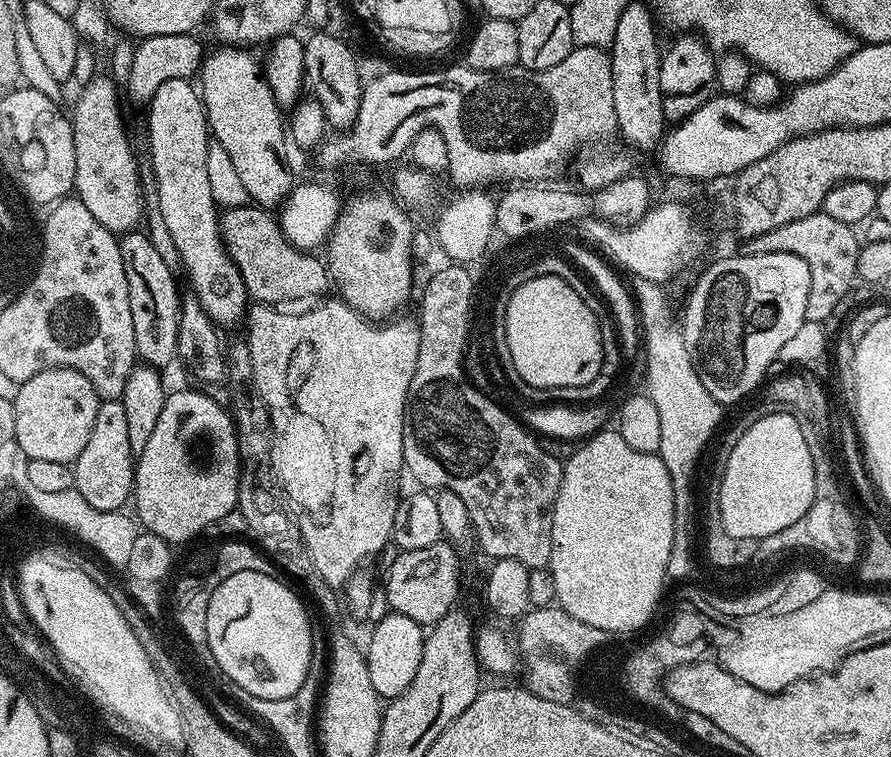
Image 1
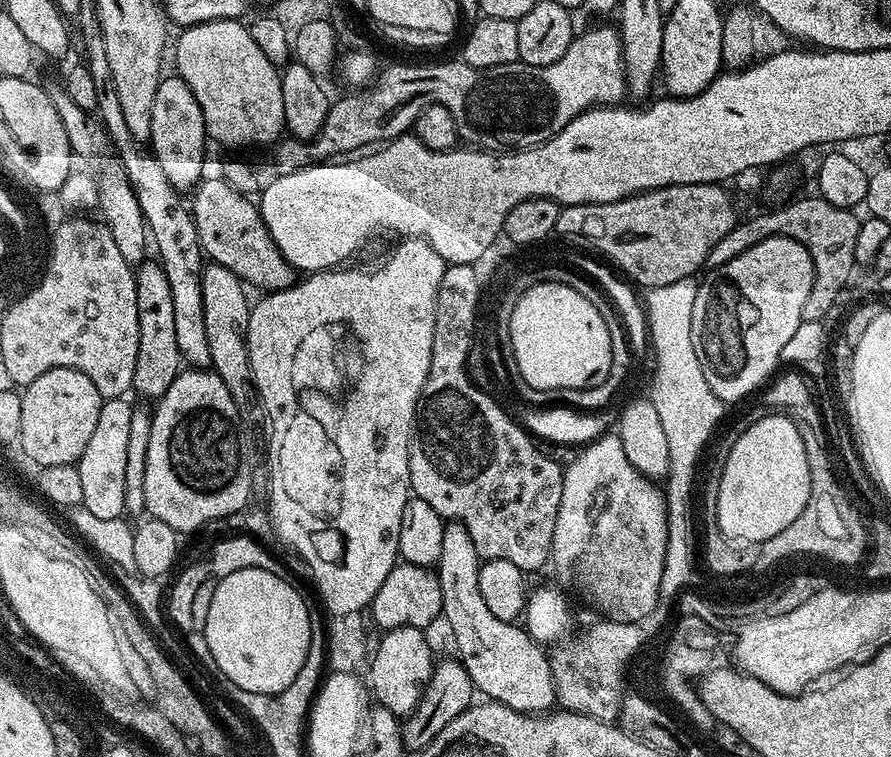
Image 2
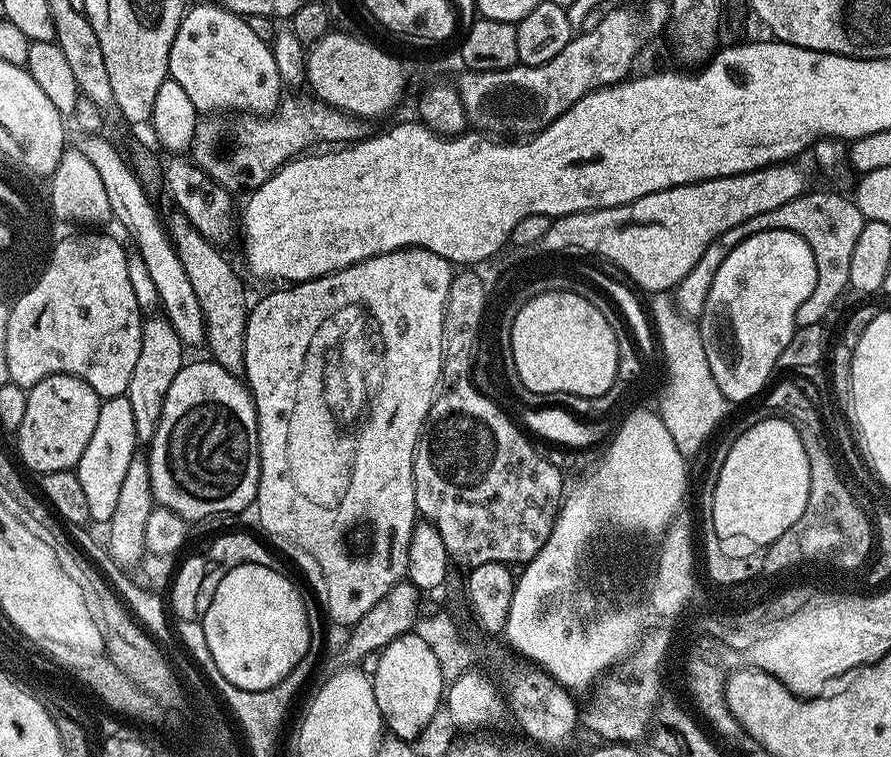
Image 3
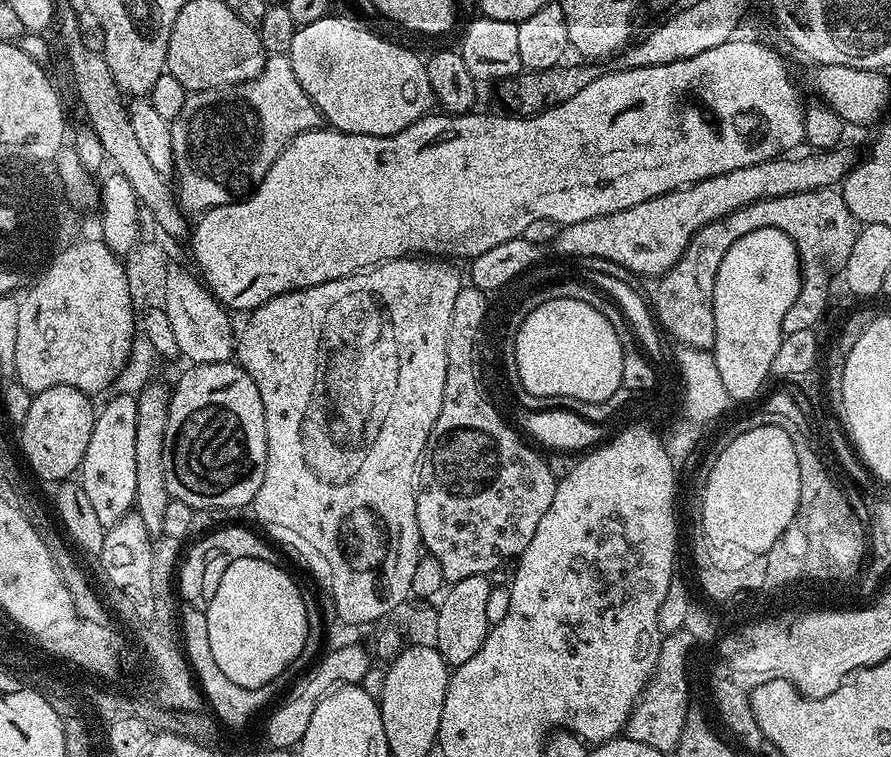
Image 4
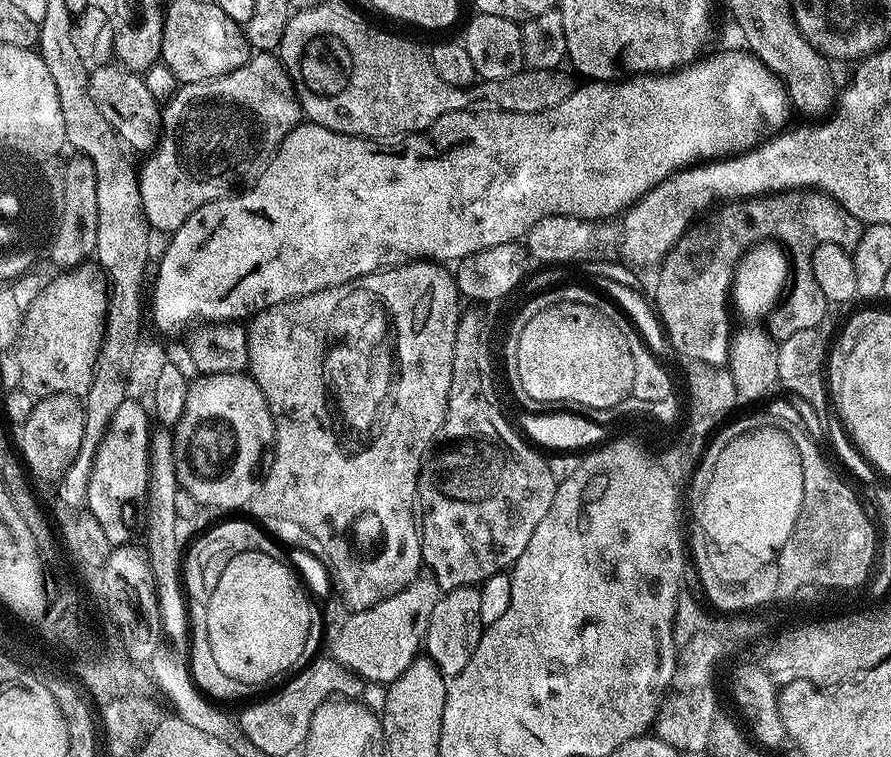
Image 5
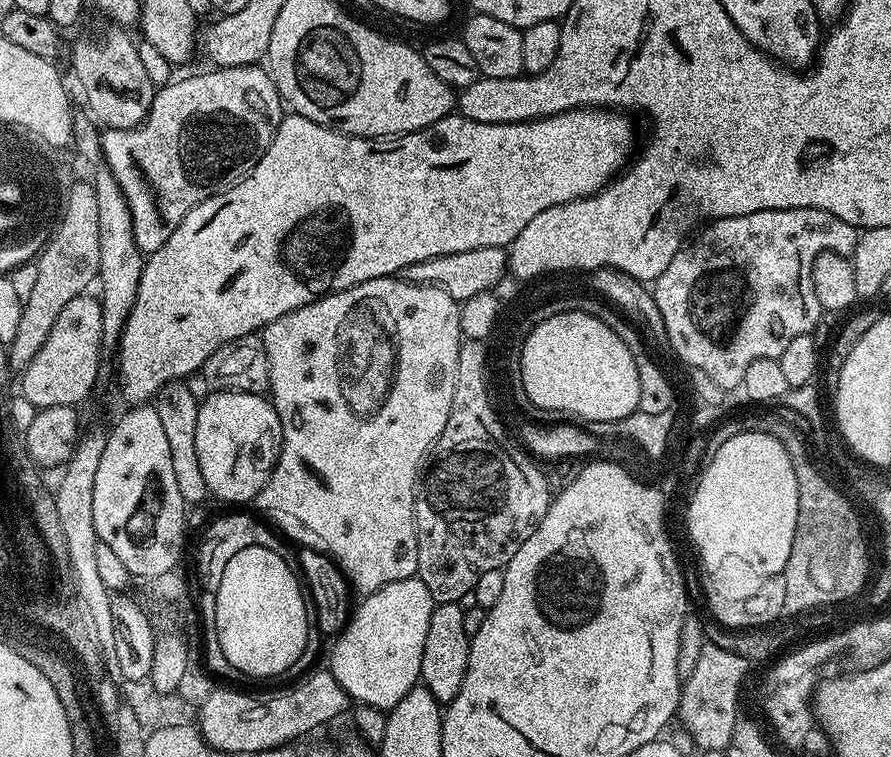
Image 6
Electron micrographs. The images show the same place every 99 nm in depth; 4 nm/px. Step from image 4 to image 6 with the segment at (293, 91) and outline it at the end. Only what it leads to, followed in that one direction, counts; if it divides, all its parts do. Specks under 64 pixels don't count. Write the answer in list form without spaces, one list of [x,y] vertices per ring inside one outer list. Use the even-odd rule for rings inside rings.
[[[247,64],[233,68],[213,67],[211,71],[201,76],[184,76],[181,80],[176,78],[157,87],[150,110],[138,127],[104,128],[100,137],[103,163],[114,174],[130,206],[134,242],[138,242],[145,254],[158,251],[194,206],[251,176],[254,165],[272,145],[276,125],[286,115],[286,104],[267,67]]]

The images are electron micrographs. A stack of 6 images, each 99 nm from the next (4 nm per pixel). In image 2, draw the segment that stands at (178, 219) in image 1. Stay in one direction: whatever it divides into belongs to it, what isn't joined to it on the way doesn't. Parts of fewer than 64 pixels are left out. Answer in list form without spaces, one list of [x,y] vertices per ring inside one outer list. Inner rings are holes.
[[[170,74],[161,79],[158,94],[154,94],[153,114],[150,117],[150,151],[158,158],[166,178],[177,190],[195,189],[204,172],[204,115],[194,94],[184,79]]]

